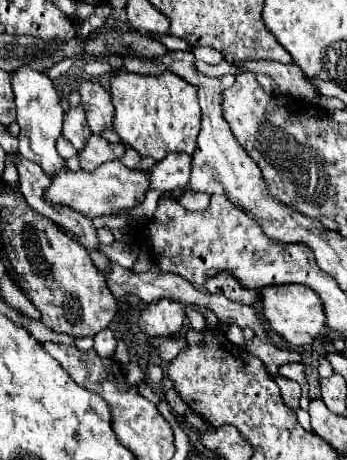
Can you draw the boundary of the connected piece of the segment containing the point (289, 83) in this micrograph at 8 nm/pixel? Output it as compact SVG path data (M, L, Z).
M244 60L244 62L232 62L240 72L252 72L252 74L266 74L274 80L278 90L282 94L306 100L316 104L318 92L316 88L306 80L302 70L296 64L280 64L272 60Z

